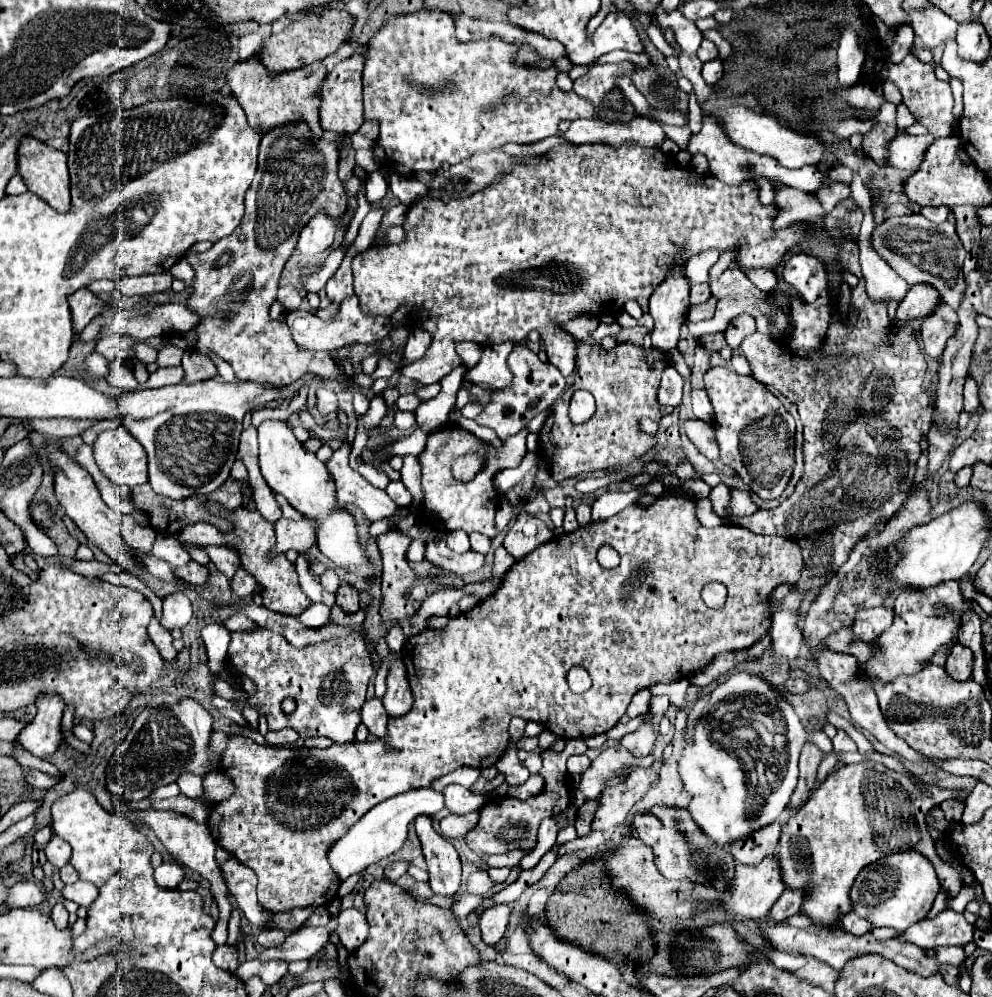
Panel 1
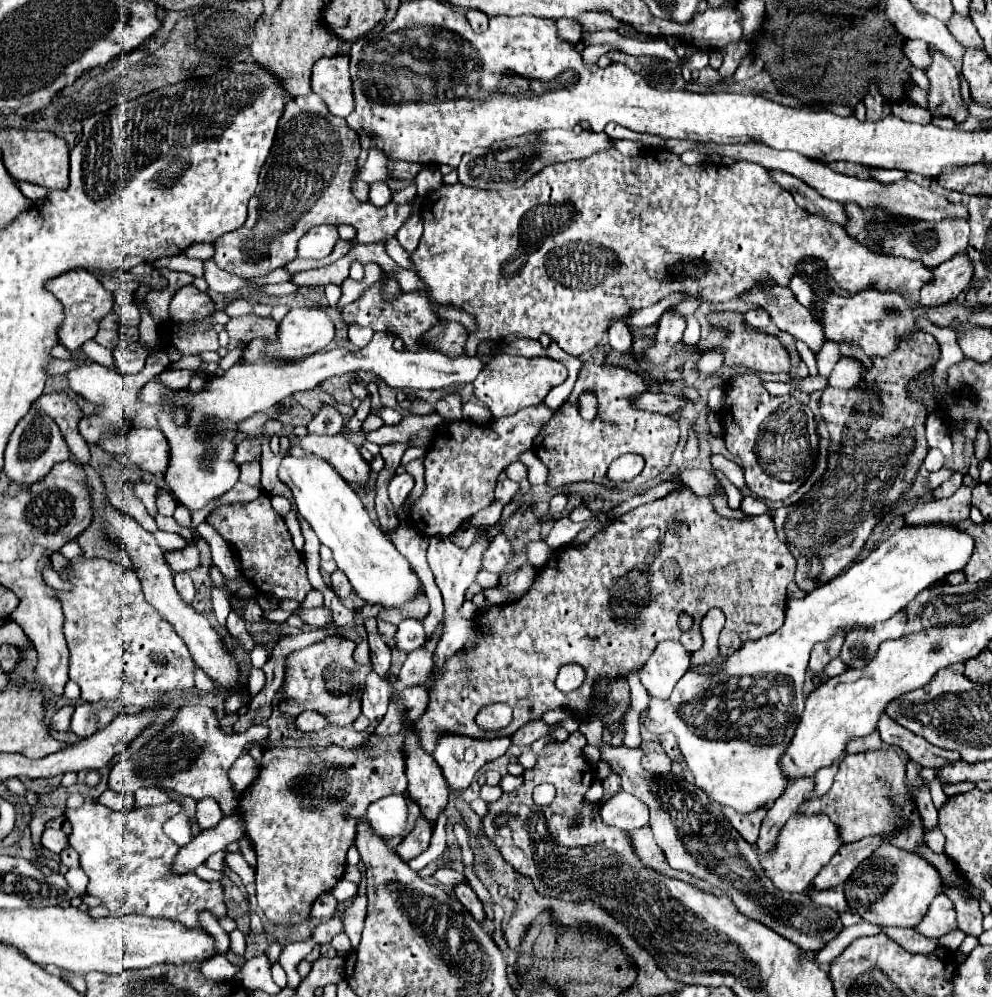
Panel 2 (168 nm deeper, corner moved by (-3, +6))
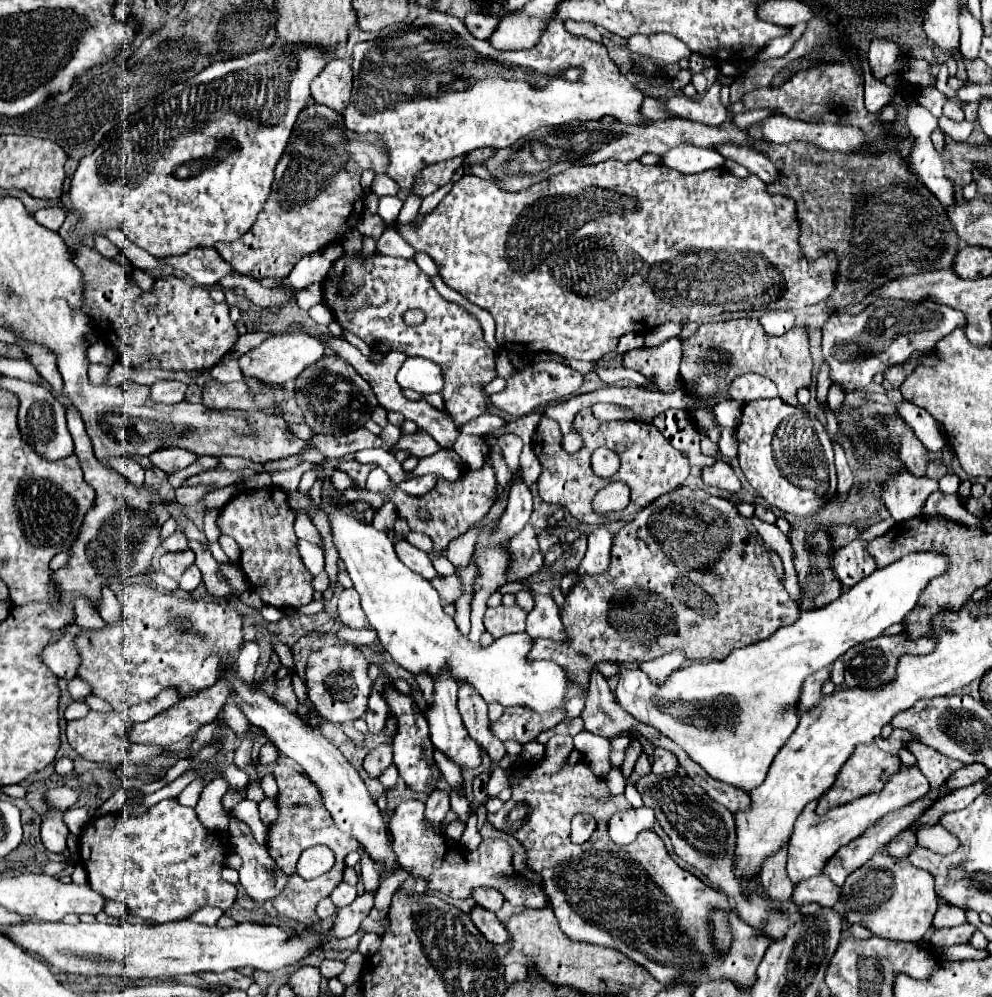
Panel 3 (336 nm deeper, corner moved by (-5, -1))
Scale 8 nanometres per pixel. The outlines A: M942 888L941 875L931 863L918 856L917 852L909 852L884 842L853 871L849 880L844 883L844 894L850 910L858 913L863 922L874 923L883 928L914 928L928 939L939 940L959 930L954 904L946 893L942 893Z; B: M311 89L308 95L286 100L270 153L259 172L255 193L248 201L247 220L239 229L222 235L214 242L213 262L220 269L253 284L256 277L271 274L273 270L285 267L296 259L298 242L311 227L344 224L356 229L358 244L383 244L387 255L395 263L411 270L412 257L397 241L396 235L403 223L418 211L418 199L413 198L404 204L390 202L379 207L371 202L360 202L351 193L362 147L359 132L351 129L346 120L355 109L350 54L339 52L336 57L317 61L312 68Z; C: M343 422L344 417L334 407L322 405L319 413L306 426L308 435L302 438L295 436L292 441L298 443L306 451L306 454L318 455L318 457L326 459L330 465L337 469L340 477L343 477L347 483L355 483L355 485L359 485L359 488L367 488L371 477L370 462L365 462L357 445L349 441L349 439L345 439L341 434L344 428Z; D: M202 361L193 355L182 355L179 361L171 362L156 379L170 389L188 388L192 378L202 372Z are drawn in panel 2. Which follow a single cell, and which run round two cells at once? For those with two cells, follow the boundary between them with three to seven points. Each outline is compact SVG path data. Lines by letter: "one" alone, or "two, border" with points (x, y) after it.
A: two, border (941, 892), (934, 897), (926, 912), (914, 927)
B: two, border (312, 92), (322, 100), (329, 112), (345, 119)
C: two, border (308, 433), (324, 434), (340, 434)
D: two, border (200, 368), (183, 369), (166, 370)

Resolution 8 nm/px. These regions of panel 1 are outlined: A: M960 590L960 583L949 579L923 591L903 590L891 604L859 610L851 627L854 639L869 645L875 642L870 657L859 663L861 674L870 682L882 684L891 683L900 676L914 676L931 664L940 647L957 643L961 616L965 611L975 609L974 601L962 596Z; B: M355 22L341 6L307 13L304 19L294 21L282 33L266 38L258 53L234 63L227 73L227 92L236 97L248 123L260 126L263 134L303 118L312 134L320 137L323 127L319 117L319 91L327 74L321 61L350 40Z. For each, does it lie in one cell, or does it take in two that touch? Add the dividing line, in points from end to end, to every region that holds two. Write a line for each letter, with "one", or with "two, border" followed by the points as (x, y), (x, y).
A: two, border (891, 603), (894, 611), (892, 622), (875, 641)
B: two, border (258, 53), (261, 63), (271, 73), (281, 73), (284, 70), (320, 62)

